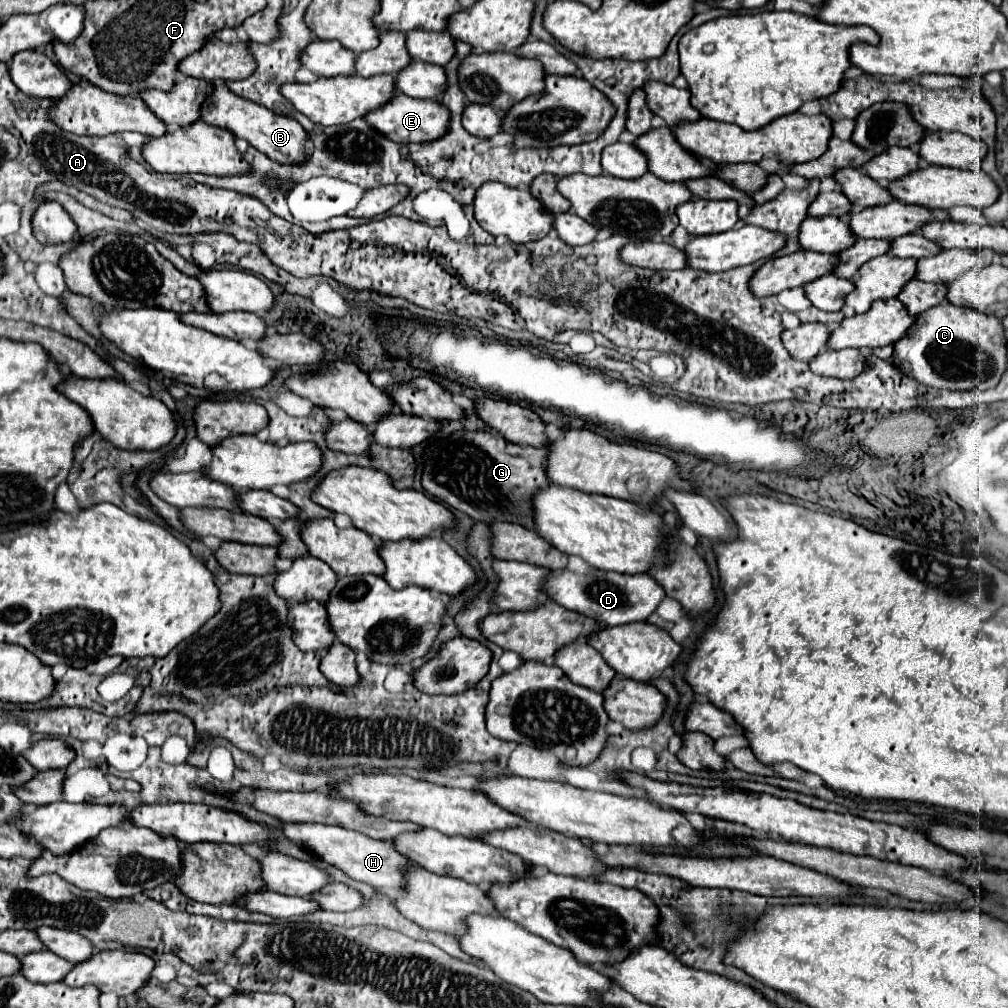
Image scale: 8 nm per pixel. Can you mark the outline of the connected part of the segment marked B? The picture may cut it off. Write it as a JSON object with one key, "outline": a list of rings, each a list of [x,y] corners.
{"outline":[[[226,87],[214,89],[214,101],[210,101],[210,105],[202,105],[202,119],[210,125],[230,129],[232,133],[236,133],[236,137],[246,139],[250,145],[254,145],[258,151],[266,153],[270,159],[274,159],[278,163],[302,165],[304,161],[308,161],[306,143],[310,137],[296,119],[276,115],[270,109],[266,109],[254,101],[248,101],[248,99],[234,95]]]}

